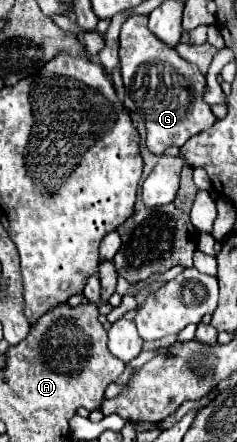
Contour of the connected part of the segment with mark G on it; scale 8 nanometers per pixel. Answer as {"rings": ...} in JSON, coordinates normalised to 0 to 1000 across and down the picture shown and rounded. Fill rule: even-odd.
{"rings":[[[549,36],[523,50],[506,68],[506,149],[532,213],[557,217],[574,249],[616,276],[616,326],[633,344],[692,348],[717,330],[759,335],[793,312],[911,276],[886,235],[861,231],[869,172],[835,149],[785,140],[726,104],[692,100],[624,68],[624,36]]]}

